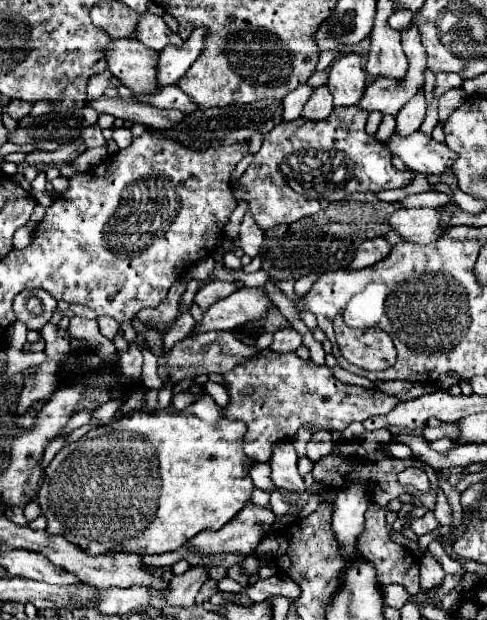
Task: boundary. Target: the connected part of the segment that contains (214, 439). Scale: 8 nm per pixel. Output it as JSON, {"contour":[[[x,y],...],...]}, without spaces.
{"contour":[[[212,397],[194,403],[194,413],[132,411],[114,425],[96,427],[78,441],[66,445],[46,467],[36,501],[46,517],[46,531],[62,535],[90,555],[124,551],[138,555],[160,555],[176,551],[204,529],[220,529],[248,501],[254,489],[248,475],[248,459],[242,451],[244,423],[230,421]]]}

